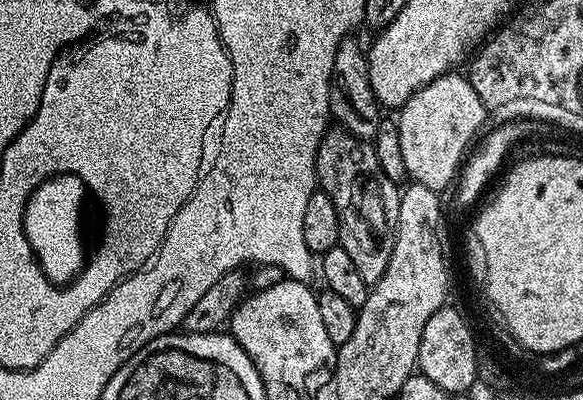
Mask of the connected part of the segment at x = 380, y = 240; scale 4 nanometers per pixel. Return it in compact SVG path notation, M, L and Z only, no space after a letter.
M338 127L326 130L320 141L319 149L316 151L316 175L320 190L331 197L336 212L339 213L339 246L349 254L358 269L359 277L362 277L365 283L377 283L379 277L386 272L394 248L394 237L397 234L401 200L398 184L391 181L380 168L379 159L370 142L355 138L348 131Z

